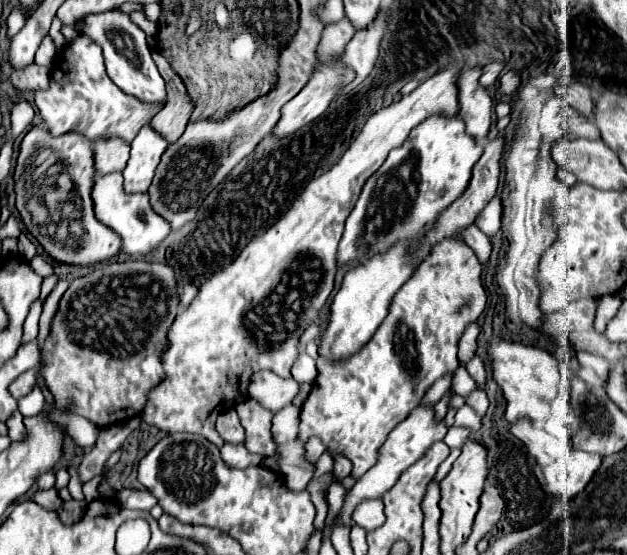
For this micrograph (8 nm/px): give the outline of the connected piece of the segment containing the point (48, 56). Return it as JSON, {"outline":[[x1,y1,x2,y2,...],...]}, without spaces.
{"outline":[[45,36,37,50,37,54,35,54,35,64,37,66,51,66,53,56,55,56,53,40,49,36]]}

